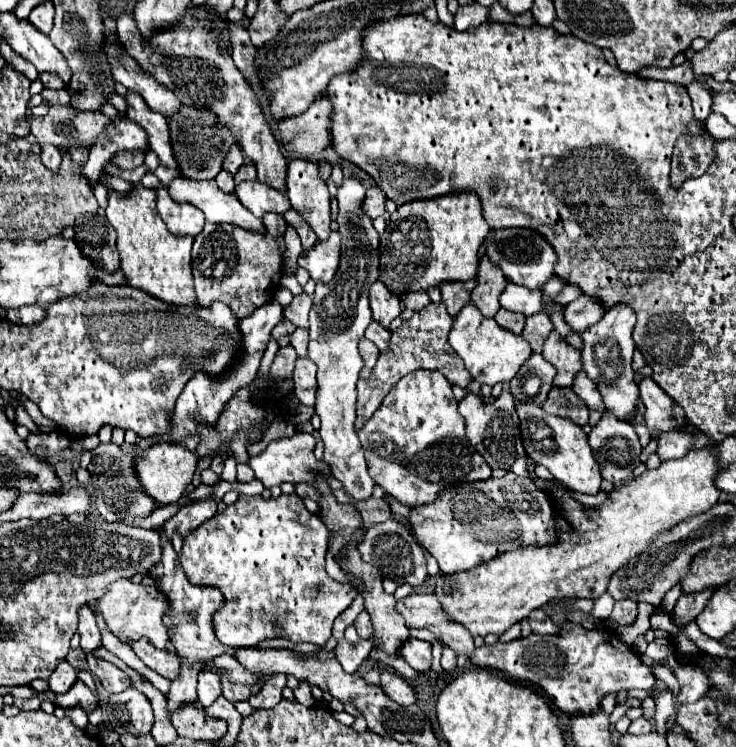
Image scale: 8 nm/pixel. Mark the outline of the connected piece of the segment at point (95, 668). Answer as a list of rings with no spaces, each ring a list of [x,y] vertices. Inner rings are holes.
[[[88,656],[88,666],[90,672],[98,676],[98,680],[102,682],[102,686],[110,692],[110,694],[118,694],[122,690],[126,690],[126,686],[130,686],[130,678],[116,666],[112,666],[106,660],[100,660],[96,656]]]

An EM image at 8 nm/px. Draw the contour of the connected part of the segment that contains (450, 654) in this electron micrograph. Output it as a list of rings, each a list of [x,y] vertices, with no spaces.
[[[444,648],[442,650],[442,668],[446,672],[452,672],[456,670],[456,652],[452,648]]]

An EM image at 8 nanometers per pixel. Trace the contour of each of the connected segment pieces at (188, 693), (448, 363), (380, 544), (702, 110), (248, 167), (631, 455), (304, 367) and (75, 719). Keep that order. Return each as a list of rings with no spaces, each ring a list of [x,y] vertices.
[[[164,540],[164,552],[162,552],[162,562],[156,564],[150,574],[158,580],[158,590],[166,594],[170,600],[170,616],[166,616],[166,624],[170,624],[170,640],[178,652],[178,658],[182,660],[180,674],[172,682],[170,692],[168,692],[168,708],[178,708],[178,704],[188,704],[196,702],[196,678],[204,662],[214,660],[220,654],[228,653],[235,655],[233,647],[224,646],[216,636],[214,636],[214,614],[224,606],[224,598],[218,588],[208,586],[194,586],[188,582],[184,570],[178,564],[176,552],[168,540]]]
[[[430,302],[428,306],[424,306],[422,310],[414,312],[414,316],[410,320],[404,320],[402,326],[398,330],[392,332],[392,340],[390,340],[390,352],[380,354],[376,368],[372,372],[372,376],[368,379],[359,379],[357,382],[357,402],[356,402],[356,422],[354,428],[356,432],[366,424],[366,420],[378,410],[378,406],[382,404],[384,396],[390,392],[390,388],[402,380],[406,374],[428,368],[428,370],[438,370],[442,372],[452,384],[458,384],[460,388],[466,388],[466,384],[472,380],[472,376],[464,370],[462,358],[450,348],[448,344],[448,332],[452,328],[452,316],[446,312],[446,306],[442,302],[434,304]]]
[[[388,520],[388,522],[374,524],[366,532],[364,540],[358,544],[358,552],[360,552],[360,556],[362,556],[362,560],[366,564],[372,564],[372,566],[376,566],[380,570],[382,578],[390,578],[398,586],[400,584],[420,586],[424,582],[424,578],[428,576],[428,572],[426,572],[426,560],[422,556],[420,546],[414,542],[414,538],[404,528],[404,524],[400,524],[396,520]]]
[[[702,80],[693,81],[687,87],[696,118],[704,122],[711,113],[712,97]]]
[[[246,162],[246,164],[242,164],[240,170],[236,172],[236,176],[234,176],[234,184],[238,186],[242,180],[254,180],[254,178],[256,178],[256,168],[254,168],[252,162]]]
[[[604,412],[600,422],[592,428],[588,442],[604,480],[624,484],[634,478],[632,472],[640,464],[642,448],[630,422],[614,420],[614,416]]]
[[[298,358],[294,368],[294,394],[304,406],[314,406],[316,400],[316,364],[310,358]]]
[[[72,706],[72,708],[68,708],[66,714],[68,714],[68,718],[72,720],[74,726],[78,726],[78,728],[82,728],[82,730],[88,726],[88,714],[86,714],[80,706]]]

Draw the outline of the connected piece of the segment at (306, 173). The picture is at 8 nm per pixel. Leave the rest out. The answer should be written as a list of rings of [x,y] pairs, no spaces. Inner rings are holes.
[[[294,158],[288,160],[286,194],[292,208],[296,208],[314,228],[320,240],[330,234],[330,192],[320,176],[318,162]]]

